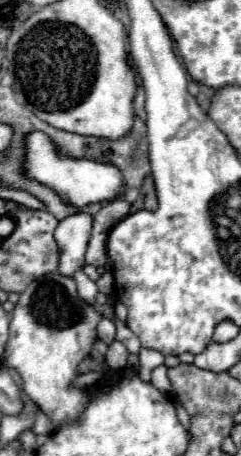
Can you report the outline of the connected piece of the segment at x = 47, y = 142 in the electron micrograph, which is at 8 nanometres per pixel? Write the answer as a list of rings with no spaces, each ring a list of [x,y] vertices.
[[[33,131],[33,133],[25,135],[23,171],[25,171],[27,179],[53,189],[67,205],[73,205],[73,207],[85,207],[89,203],[113,201],[119,197],[119,193],[125,187],[123,173],[119,167],[115,167],[111,163],[101,163],[97,159],[69,157],[43,131]]]

